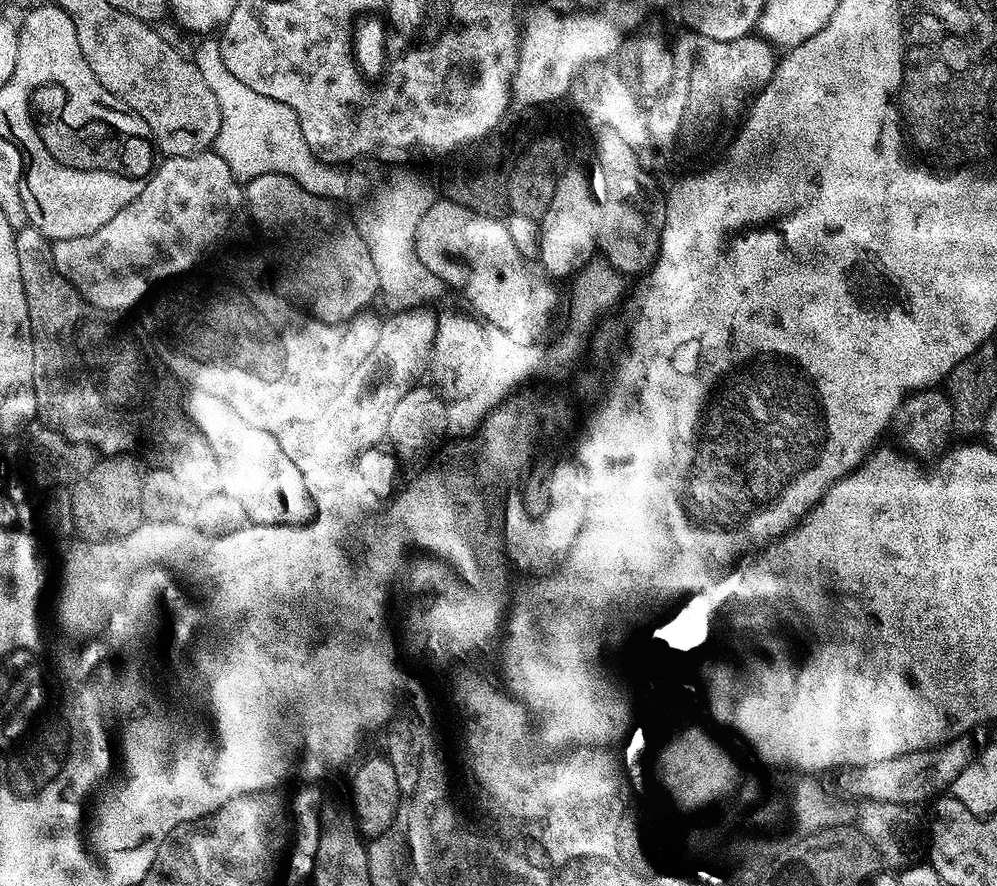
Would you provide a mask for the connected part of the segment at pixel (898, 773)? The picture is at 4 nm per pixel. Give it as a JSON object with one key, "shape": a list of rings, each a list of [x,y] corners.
{"shape":[[[965,734],[948,741],[947,744],[941,744],[939,748],[923,748],[910,754],[886,758],[886,762],[876,762],[865,768],[850,768],[841,771],[839,773],[840,788],[852,796],[857,796],[857,801],[860,802],[873,800],[874,802],[894,802],[905,806],[917,806],[916,804],[922,803],[923,800],[930,799],[929,801],[931,801],[933,798],[947,793],[951,789],[954,778],[958,778],[958,774],[962,774],[962,770],[966,770],[966,766],[970,766],[976,759],[978,747],[976,748],[972,738],[971,735]]]}

